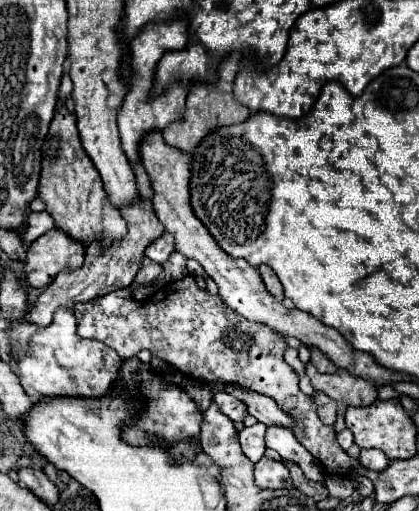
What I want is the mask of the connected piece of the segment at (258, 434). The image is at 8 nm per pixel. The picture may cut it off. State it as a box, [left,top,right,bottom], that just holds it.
[239,423,267,461]

